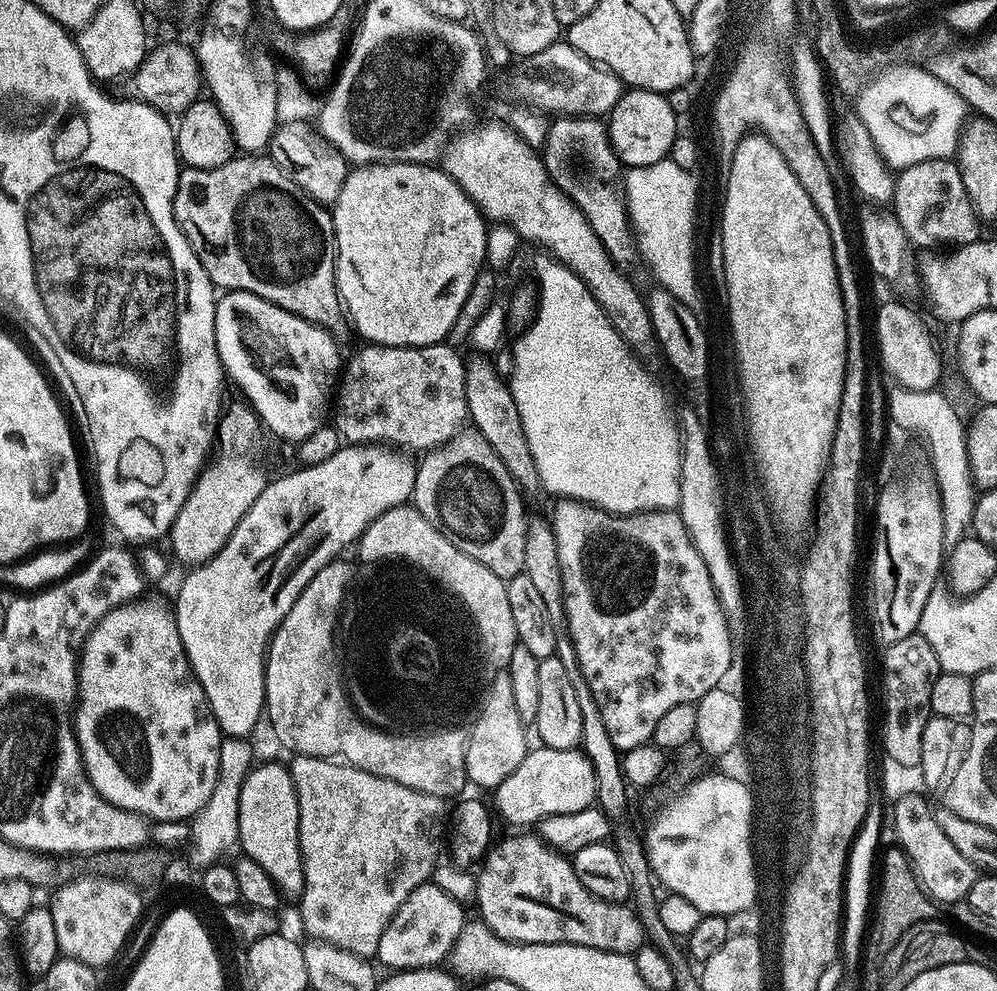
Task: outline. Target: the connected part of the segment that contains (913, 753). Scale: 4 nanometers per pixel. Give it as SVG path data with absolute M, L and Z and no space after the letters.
M919 634L889 643L884 649L884 730L890 734L888 752L901 760L906 770L912 770L922 758L922 734L932 716L932 679L939 676L942 669L930 642Z

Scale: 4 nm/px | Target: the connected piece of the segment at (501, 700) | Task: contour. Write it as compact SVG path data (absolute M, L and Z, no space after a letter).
M500 670L493 675L492 685L480 703L480 711L472 724L472 732L468 736L468 745L464 751L464 775L480 788L495 790L518 766L530 751L530 743L524 737L526 725L518 718L518 710L514 703L514 689L507 670Z

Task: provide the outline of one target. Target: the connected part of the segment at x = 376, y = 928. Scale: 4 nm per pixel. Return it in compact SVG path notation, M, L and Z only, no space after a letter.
M303 754L295 757L297 760L290 764L292 781L296 787L298 798L298 814L300 815L300 857L304 859L304 891L298 897L300 903L300 920L309 932L311 939L316 942L333 944L342 950L350 950L355 956L372 958L376 956L378 942L384 933L384 927L390 918L402 906L411 892L418 886L429 883L433 879L433 872L440 859L440 835L446 832L446 808L442 805L441 797L428 796L413 788L402 786L398 782L388 780L384 776L375 776L361 768L354 768L347 762L337 762L332 758L323 756L306 756Z

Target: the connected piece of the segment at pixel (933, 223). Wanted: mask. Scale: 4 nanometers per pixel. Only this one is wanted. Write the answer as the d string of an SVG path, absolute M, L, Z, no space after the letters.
M951 159L927 160L903 169L895 177L890 204L909 241L924 244L920 246L959 246L981 239L981 221Z

